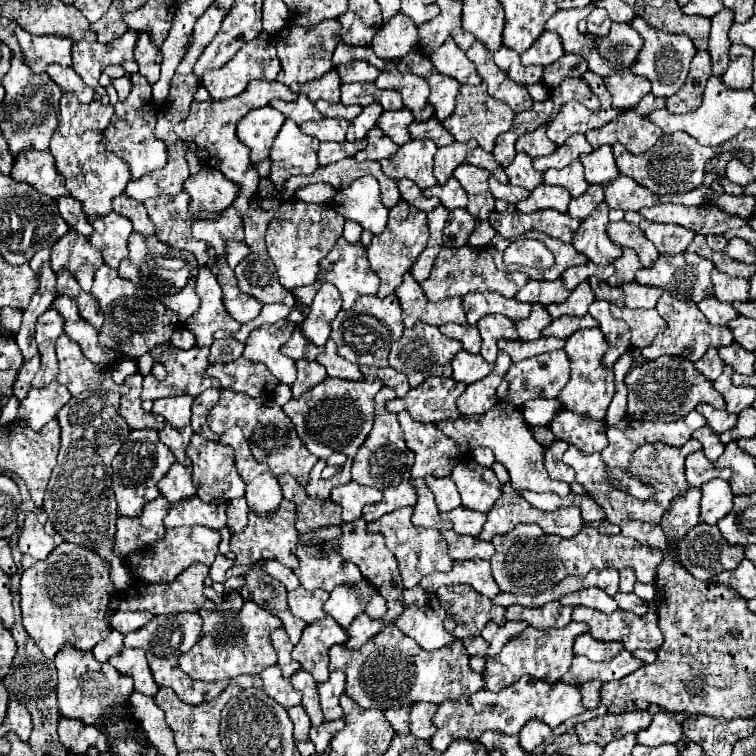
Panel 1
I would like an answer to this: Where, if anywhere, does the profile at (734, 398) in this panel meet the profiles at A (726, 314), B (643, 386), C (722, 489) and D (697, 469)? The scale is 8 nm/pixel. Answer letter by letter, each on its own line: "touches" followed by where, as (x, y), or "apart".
A: apart
B: touches (720, 394)
C: apart
D: apart

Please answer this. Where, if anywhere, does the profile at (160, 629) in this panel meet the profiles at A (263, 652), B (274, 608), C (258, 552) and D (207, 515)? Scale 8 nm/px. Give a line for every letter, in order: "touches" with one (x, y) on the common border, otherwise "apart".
A: touches (190, 649)
B: apart
C: apart
D: apart

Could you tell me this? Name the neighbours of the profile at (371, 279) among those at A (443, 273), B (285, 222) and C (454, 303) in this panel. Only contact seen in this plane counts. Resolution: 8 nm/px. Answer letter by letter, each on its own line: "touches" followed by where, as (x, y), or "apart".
A: apart
B: touches (325, 256)
C: apart

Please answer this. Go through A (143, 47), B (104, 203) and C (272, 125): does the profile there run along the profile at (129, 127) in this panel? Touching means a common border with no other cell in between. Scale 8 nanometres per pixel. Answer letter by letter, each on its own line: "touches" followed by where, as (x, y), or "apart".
A: touches (145, 78)
B: touches (112, 151)
C: apart

